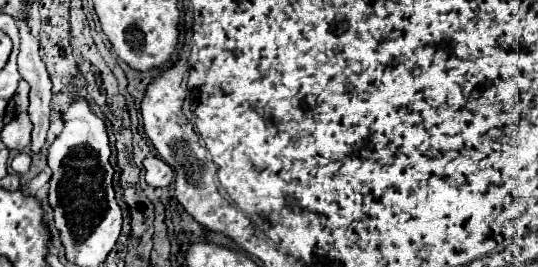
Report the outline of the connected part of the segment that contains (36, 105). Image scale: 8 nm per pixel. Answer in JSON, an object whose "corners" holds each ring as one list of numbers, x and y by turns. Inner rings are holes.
{"corners":[[18,18,20,30,20,54,18,54,18,70,20,76,30,84,30,106,28,116,34,124,32,130,32,152,38,154,46,142,48,132,48,116,50,116,50,78,46,72,46,64,42,62,38,38,30,32,30,26,24,18]]}

